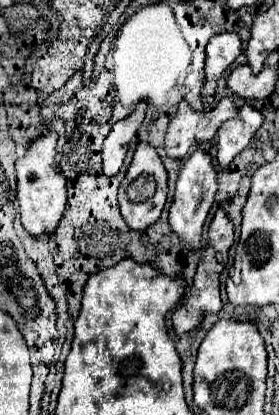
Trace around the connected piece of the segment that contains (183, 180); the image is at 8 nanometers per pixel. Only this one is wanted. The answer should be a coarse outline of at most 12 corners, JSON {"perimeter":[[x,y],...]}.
{"perimeter":[[198,148],[182,166],[170,228],[202,248],[218,190],[212,156]]}

